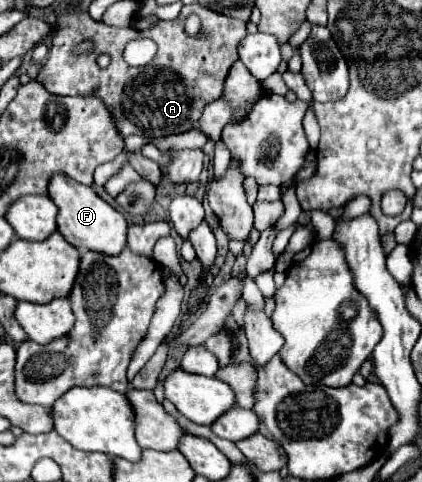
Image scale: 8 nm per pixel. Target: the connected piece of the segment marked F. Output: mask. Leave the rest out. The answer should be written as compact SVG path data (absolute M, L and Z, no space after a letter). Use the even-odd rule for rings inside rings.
M56 175L50 179L50 199L58 205L58 231L66 237L68 243L80 251L100 251L106 255L118 255L126 247L128 221L126 217L100 199L92 187L86 187L66 175Z

